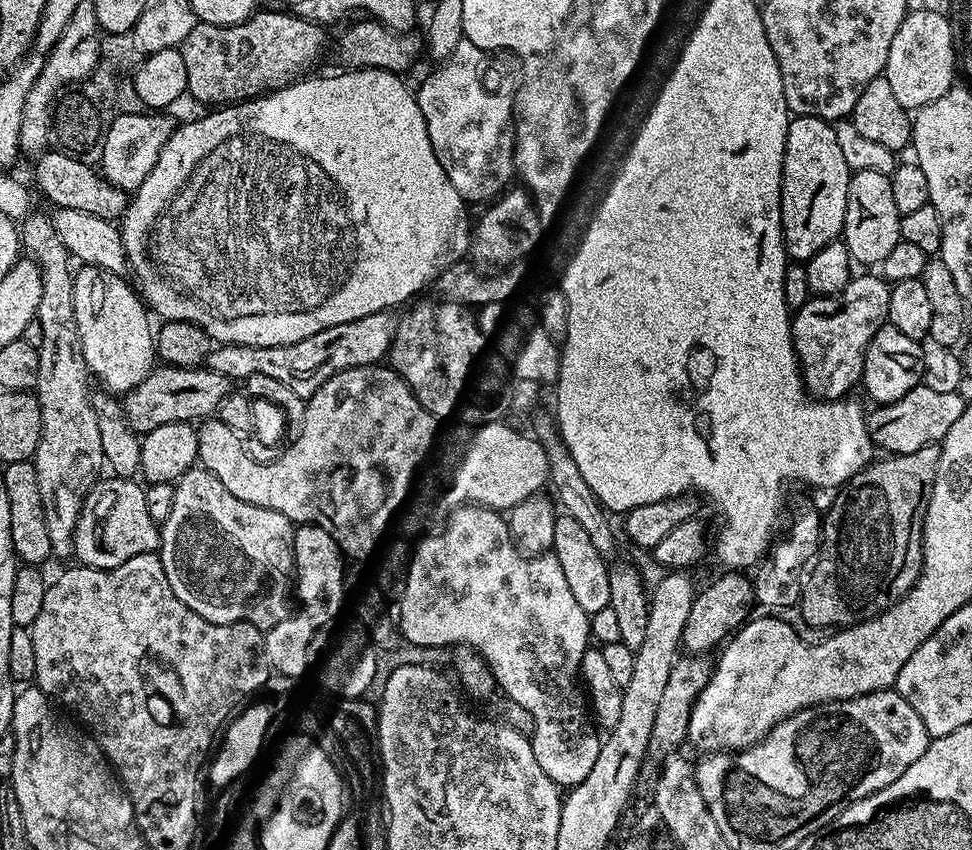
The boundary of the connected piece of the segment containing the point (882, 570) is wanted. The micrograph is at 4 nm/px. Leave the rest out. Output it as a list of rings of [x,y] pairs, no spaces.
[[[931,444],[930,446],[922,446],[922,450],[914,450],[914,454],[888,454],[883,457],[873,459],[872,463],[867,464],[861,472],[854,474],[835,493],[836,501],[832,504],[828,516],[823,517],[822,527],[820,530],[820,549],[816,555],[814,563],[811,565],[810,571],[807,573],[804,582],[804,592],[800,595],[800,603],[798,605],[798,613],[812,628],[828,628],[824,630],[839,630],[848,627],[850,624],[860,624],[863,620],[874,618],[878,614],[885,612],[890,606],[902,599],[914,586],[914,582],[920,576],[920,569],[924,566],[924,519],[926,518],[926,510],[928,503],[932,497],[934,490],[934,478],[938,474],[938,462],[940,461],[939,444]]]

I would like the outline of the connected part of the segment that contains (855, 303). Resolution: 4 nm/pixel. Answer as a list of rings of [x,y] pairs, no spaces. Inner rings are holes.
[[[853,275],[852,281],[833,296],[812,296],[795,309],[792,317],[792,345],[800,359],[804,387],[818,400],[838,400],[849,395],[864,375],[864,352],[870,338],[888,319],[890,284],[883,276]]]

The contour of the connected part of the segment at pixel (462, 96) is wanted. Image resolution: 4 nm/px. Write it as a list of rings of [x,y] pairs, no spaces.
[[[462,39],[448,57],[435,65],[437,68],[421,82],[420,88],[415,89],[422,118],[426,118],[430,146],[434,146],[434,154],[438,162],[442,162],[442,170],[446,170],[446,178],[450,178],[454,190],[458,190],[458,194],[466,202],[491,201],[499,197],[513,183],[511,180],[514,180],[514,92],[511,87],[508,89],[503,74],[492,65],[492,60],[487,55],[489,53],[485,49],[474,46],[474,42]]]

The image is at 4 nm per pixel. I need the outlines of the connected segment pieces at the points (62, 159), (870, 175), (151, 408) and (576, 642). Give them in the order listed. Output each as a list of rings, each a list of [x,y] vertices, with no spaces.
[[[45,150],[35,157],[36,184],[40,192],[56,208],[86,210],[86,214],[98,214],[103,220],[119,221],[128,208],[129,193],[114,186],[95,167],[83,164],[83,159],[63,150]]]
[[[862,170],[849,175],[842,239],[857,265],[880,265],[886,254],[890,254],[890,250],[894,250],[894,246],[900,241],[901,214],[894,202],[891,181],[891,176],[877,174],[875,170]]]
[[[206,366],[198,368],[153,367],[152,373],[138,386],[126,393],[122,400],[124,417],[137,434],[158,430],[170,422],[200,422],[219,413],[220,403],[233,391],[233,381]]]
[[[461,504],[447,517],[441,532],[413,547],[408,562],[404,592],[398,597],[398,632],[416,648],[444,648],[447,644],[467,646],[488,661],[495,683],[532,719],[530,739],[538,766],[561,789],[573,788],[590,774],[602,736],[590,715],[586,692],[578,683],[580,663],[590,647],[589,613],[574,598],[566,578],[566,564],[551,551],[526,556],[516,549],[507,519],[495,508]]]

